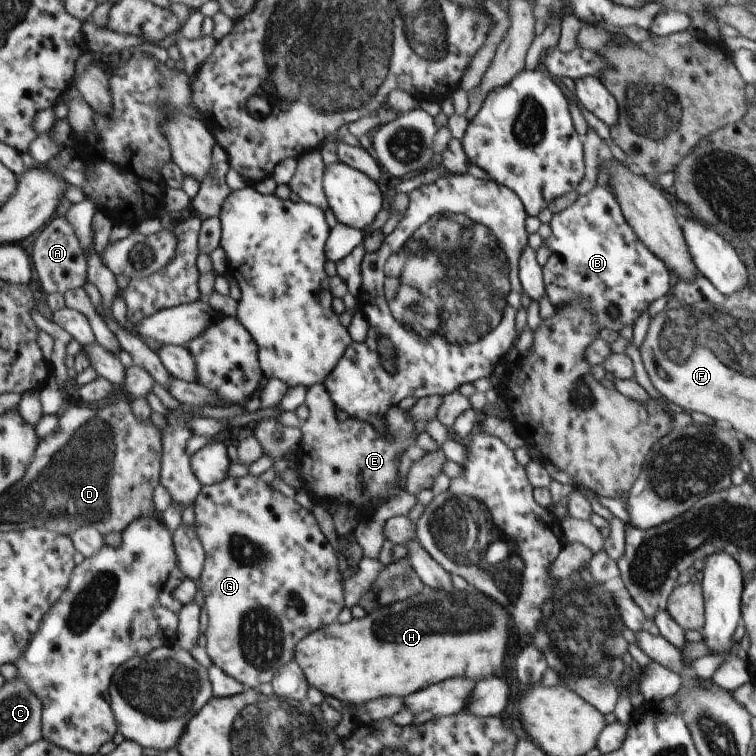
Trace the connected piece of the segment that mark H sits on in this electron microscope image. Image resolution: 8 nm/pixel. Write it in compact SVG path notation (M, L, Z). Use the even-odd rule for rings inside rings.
M467 586L466 590L446 593L426 587L421 593L377 607L361 618L347 623L334 622L309 633L298 642L293 660L300 666L308 686L319 690L324 697L339 699L349 706L361 706L379 697L407 696L445 681L449 676L467 676L475 682L481 681L481 676L493 674L499 668L507 630L509 615L506 610L475 588Z

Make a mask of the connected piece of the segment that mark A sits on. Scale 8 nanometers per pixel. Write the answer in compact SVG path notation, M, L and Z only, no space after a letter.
M67 217L53 219L36 238L32 247L32 263L39 273L43 289L48 293L65 294L67 290L83 288L87 282L86 250Z

